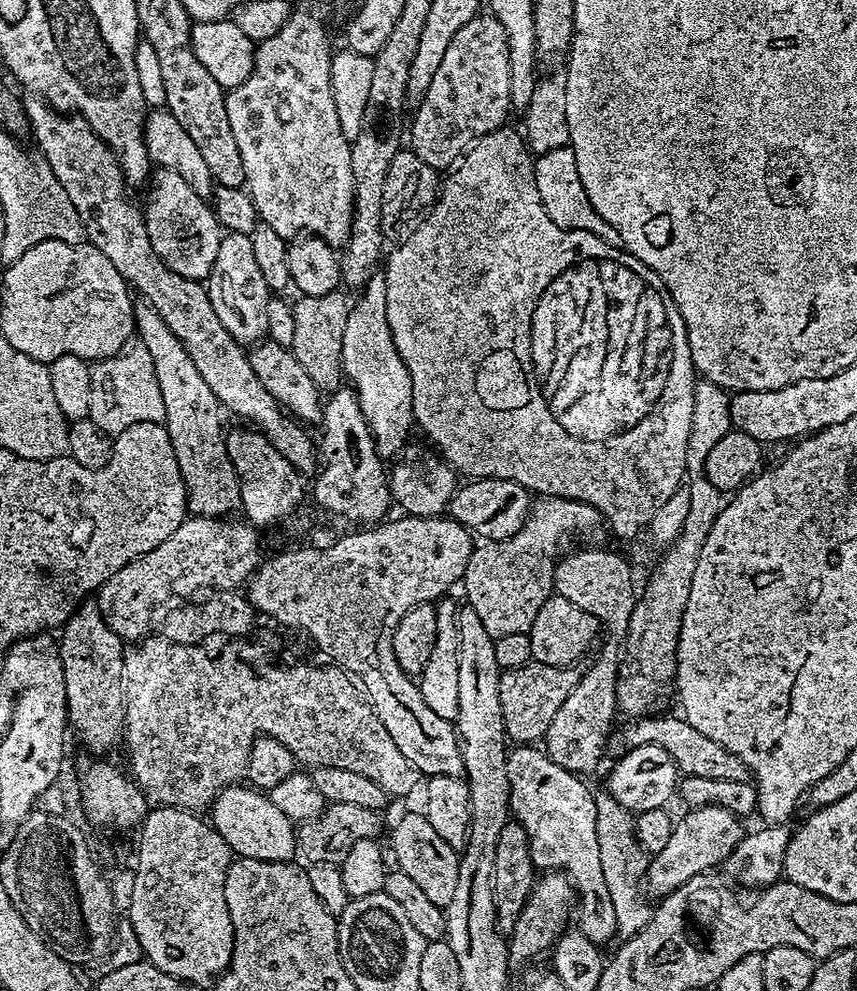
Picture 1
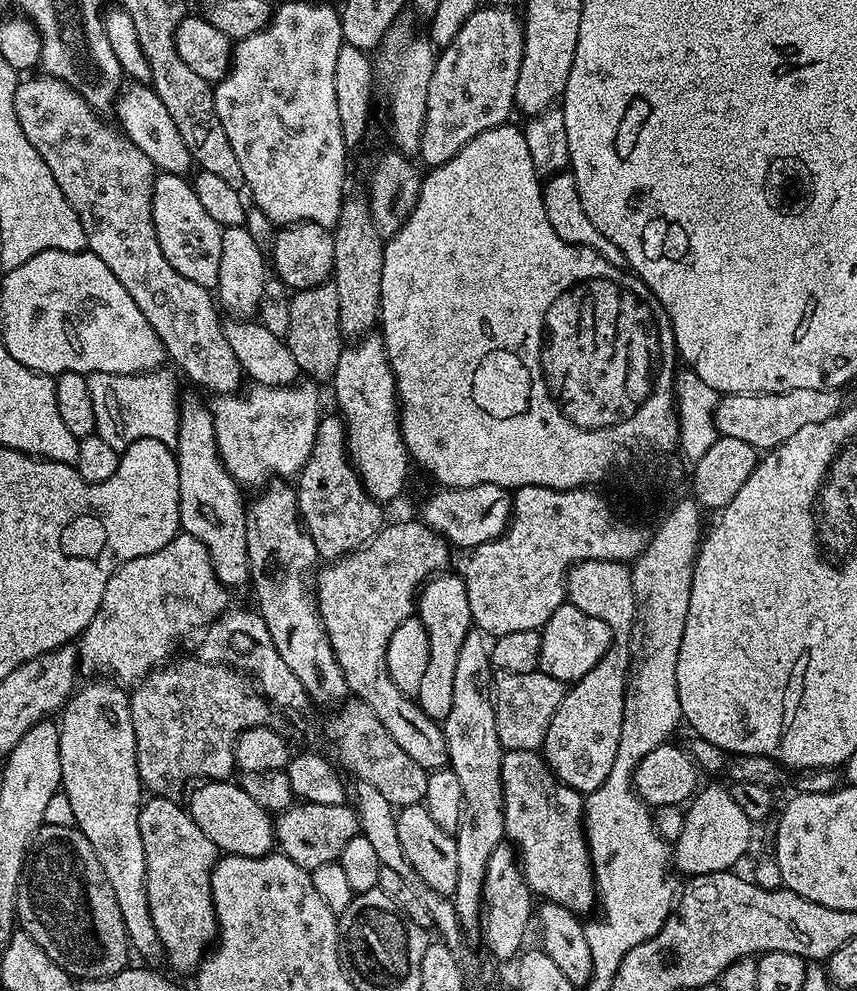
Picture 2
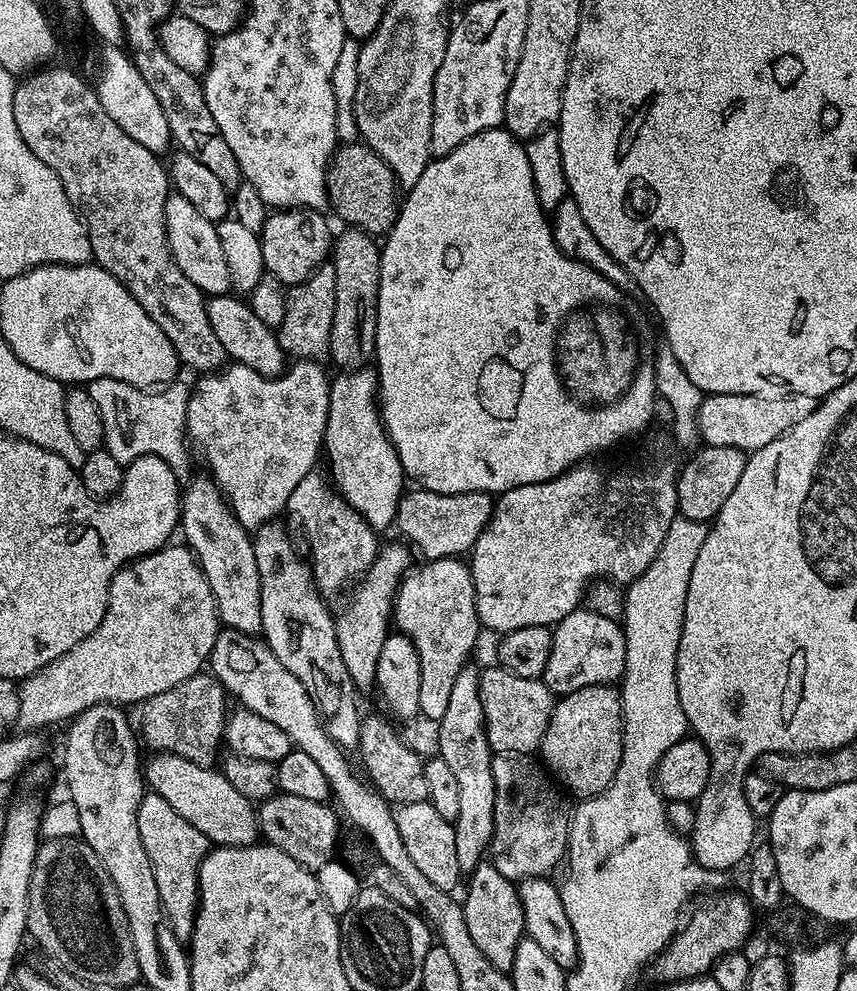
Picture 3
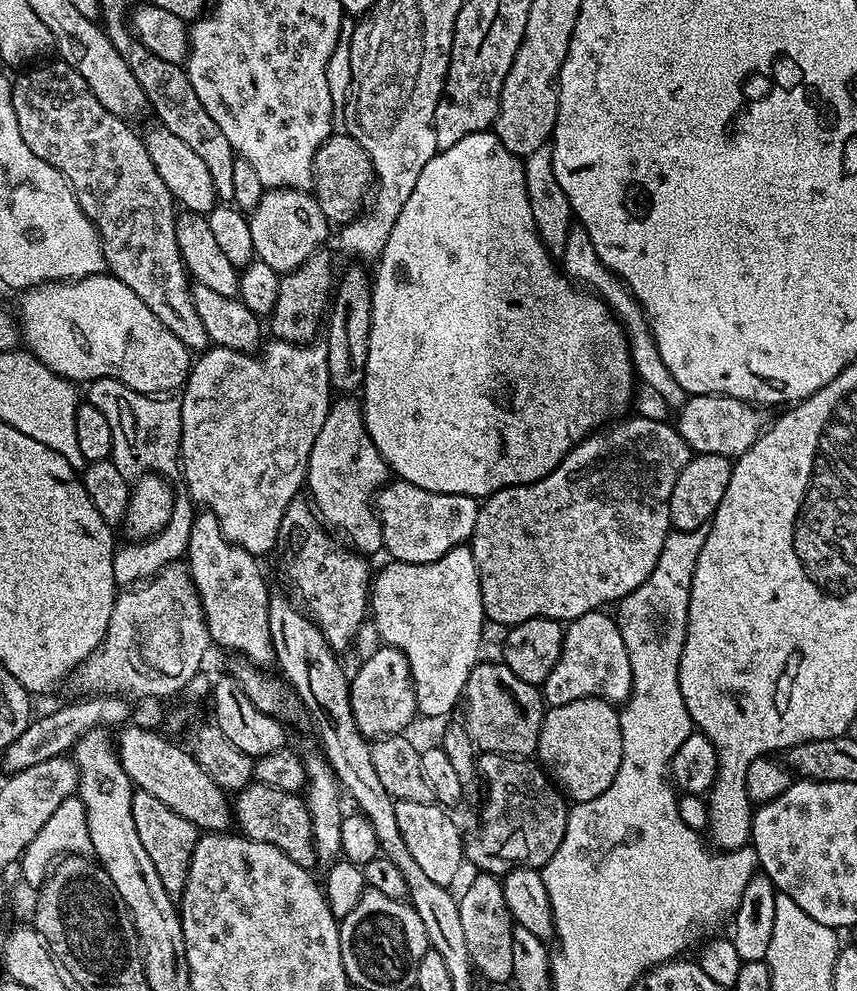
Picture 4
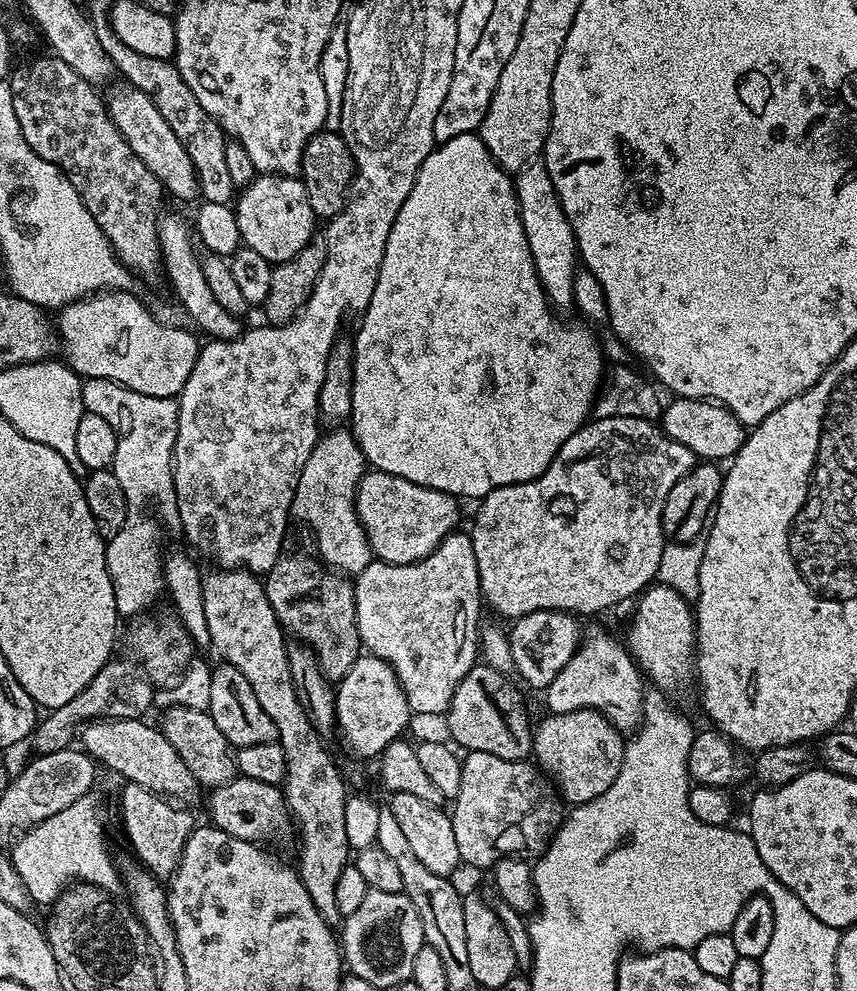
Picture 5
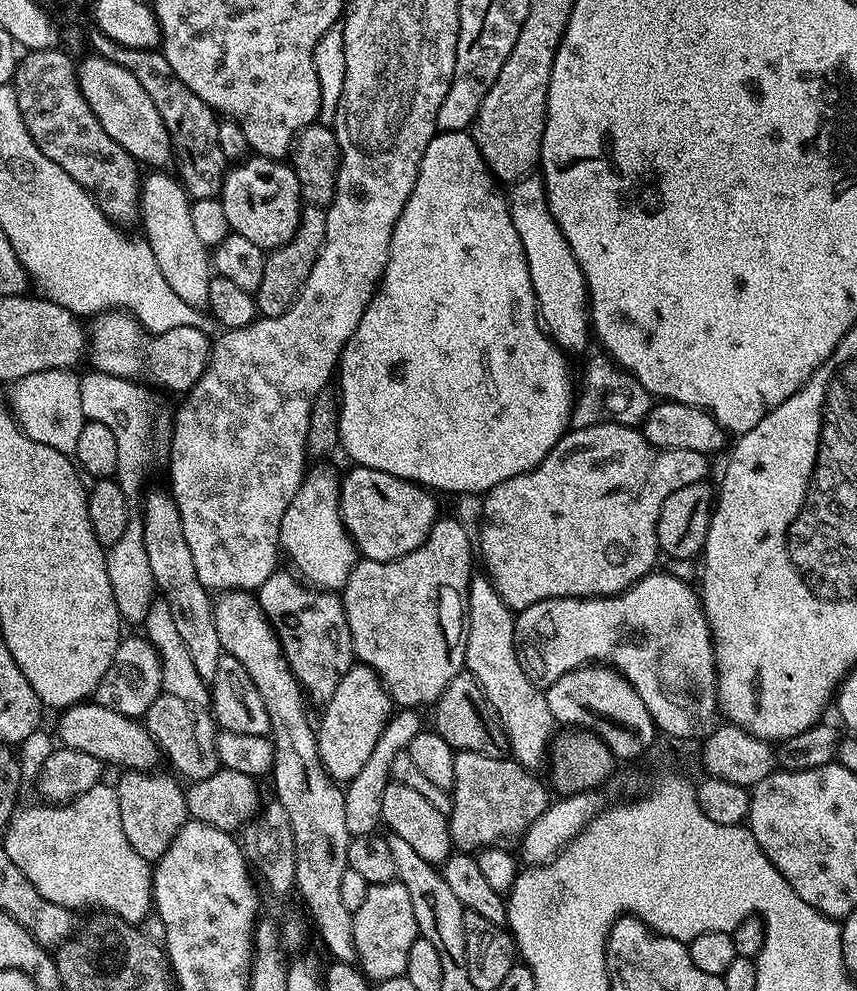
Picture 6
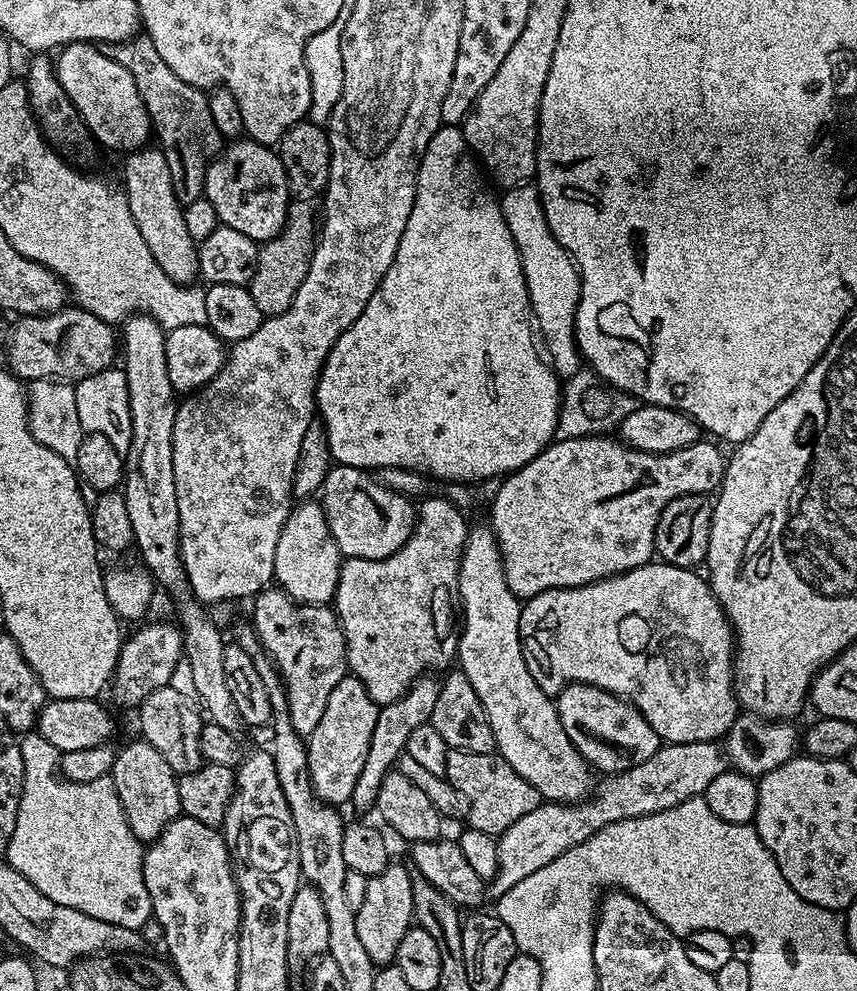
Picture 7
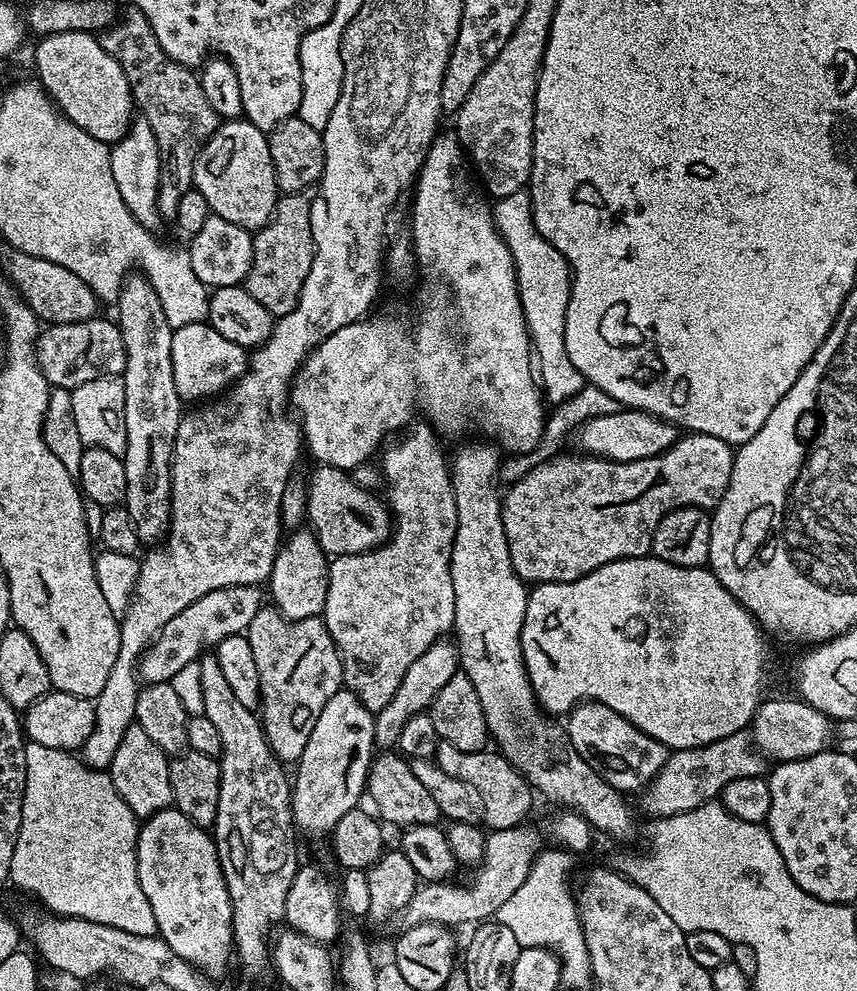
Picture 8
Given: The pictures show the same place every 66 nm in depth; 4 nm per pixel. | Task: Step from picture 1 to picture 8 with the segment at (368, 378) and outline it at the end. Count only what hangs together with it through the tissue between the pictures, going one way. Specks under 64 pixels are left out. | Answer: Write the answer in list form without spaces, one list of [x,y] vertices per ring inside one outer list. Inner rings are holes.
[[[296,530],[289,536],[292,537],[289,540],[287,537],[277,548],[272,572],[266,581],[266,588],[272,591],[271,603],[288,620],[320,616],[326,606],[329,557],[315,532]]]

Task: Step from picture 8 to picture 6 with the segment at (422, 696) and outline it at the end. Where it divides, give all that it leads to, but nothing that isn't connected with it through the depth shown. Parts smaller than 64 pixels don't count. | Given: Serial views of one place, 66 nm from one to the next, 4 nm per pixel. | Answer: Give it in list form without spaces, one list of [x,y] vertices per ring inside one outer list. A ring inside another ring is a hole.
[[[400,708],[388,717],[382,734],[378,734],[378,742],[374,742],[374,750],[370,758],[366,758],[362,770],[354,774],[354,778],[347,781],[344,788],[346,802],[346,830],[349,837],[371,836],[382,824],[382,794],[386,794],[386,786],[392,780],[392,763],[400,752],[407,752],[410,738],[422,730],[420,712],[415,708]]]

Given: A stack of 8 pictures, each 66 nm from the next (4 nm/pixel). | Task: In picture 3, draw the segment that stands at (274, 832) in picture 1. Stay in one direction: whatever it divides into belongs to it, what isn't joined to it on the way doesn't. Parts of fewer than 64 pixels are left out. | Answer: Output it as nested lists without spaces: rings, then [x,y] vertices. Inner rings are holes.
[[[172,752],[152,754],[147,758],[142,771],[147,787],[155,795],[166,798],[170,806],[190,826],[202,830],[209,842],[216,846],[226,848],[245,848],[258,840],[258,812],[253,801],[248,800],[224,777],[223,771],[215,767],[196,764],[193,760],[187,760],[181,756],[175,756]]]

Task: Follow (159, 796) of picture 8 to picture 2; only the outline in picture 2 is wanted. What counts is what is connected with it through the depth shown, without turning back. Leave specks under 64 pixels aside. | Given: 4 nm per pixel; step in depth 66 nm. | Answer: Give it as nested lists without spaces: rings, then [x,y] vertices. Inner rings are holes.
[[[152,798],[152,801],[145,803],[140,809],[140,829],[142,830],[142,846],[146,850],[146,894],[148,895],[148,905],[150,906],[150,918],[154,930],[158,930],[158,938],[164,947],[164,960],[172,968],[177,968],[180,972],[195,973],[203,964],[206,953],[209,951],[210,945],[217,939],[218,925],[216,922],[216,907],[214,906],[214,898],[212,897],[212,871],[216,869],[218,861],[218,849],[214,841],[202,831],[196,823],[192,821],[192,817],[188,815],[183,807],[176,805],[177,801],[172,798]]]

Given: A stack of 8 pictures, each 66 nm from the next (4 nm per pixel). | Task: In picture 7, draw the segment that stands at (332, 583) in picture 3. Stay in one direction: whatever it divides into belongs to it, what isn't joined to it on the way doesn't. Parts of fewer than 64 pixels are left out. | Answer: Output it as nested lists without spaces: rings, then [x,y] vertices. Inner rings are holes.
[[[279,586],[256,593],[252,604],[251,627],[263,655],[272,661],[288,699],[288,717],[296,733],[308,737],[326,711],[326,702],[334,686],[349,675],[346,638],[340,617],[322,604],[298,604]]]

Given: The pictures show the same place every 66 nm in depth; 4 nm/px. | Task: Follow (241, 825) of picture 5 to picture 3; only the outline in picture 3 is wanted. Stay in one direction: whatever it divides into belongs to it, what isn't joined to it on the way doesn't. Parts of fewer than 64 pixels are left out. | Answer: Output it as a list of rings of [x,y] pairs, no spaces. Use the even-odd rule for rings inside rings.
[[[285,792],[269,796],[258,808],[259,835],[267,843],[282,850],[282,854],[290,854],[290,858],[294,858],[294,862],[304,868],[315,870],[326,866],[326,862],[337,855],[338,845],[341,843],[340,824],[335,816],[337,813],[328,807],[325,802],[310,802],[310,798],[298,798]]]

